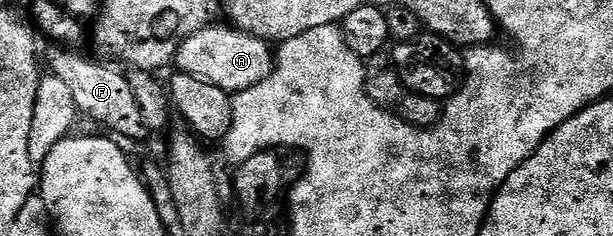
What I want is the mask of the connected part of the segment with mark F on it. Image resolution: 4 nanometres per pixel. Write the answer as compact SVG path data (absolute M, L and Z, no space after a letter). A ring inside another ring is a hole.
M62 45L51 46L51 51L45 52L44 59L50 62L51 74L58 76L60 81L67 85L68 89L72 92L72 97L75 105L78 107L79 112L85 116L88 115L92 120L100 123L102 126L128 138L140 141L150 135L149 127L143 119L142 109L138 105L136 95L132 89L127 74L123 75L112 67L94 63L78 54L77 50L67 49Z

